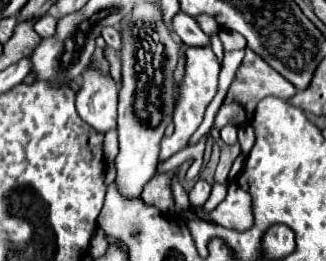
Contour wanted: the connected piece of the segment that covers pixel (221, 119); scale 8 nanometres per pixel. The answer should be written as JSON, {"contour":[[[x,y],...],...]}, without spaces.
{"contour":[[[245,49],[245,59],[243,63],[239,65],[237,73],[235,73],[235,79],[229,87],[229,93],[215,117],[215,127],[223,127],[227,123],[237,123],[237,125],[245,125],[245,123],[251,123],[253,119],[253,111],[257,107],[257,103],[263,99],[263,97],[269,97],[269,95],[275,95],[275,97],[281,97],[281,99],[291,99],[291,95],[295,93],[295,87],[285,79],[281,77],[279,73],[275,73],[275,69],[271,69],[259,55],[255,55],[251,49]]]}

